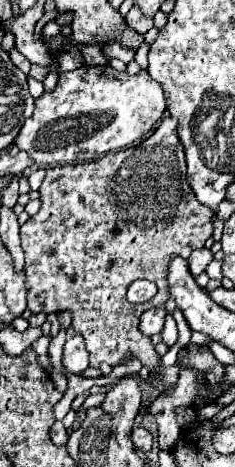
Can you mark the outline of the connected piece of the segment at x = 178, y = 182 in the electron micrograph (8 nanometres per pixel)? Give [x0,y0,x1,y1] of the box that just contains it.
[20,116,212,394]

